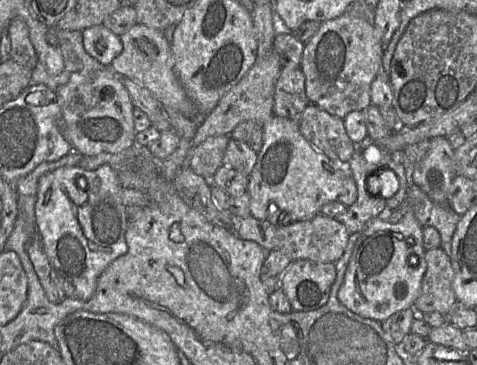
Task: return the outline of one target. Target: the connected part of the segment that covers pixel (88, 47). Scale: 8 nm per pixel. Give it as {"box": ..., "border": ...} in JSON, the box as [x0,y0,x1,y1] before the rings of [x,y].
{"box":[82,24,123,66],"border":[[[102,24],[84,29],[82,41],[84,50],[104,66],[110,66],[123,48],[119,36]]]}

